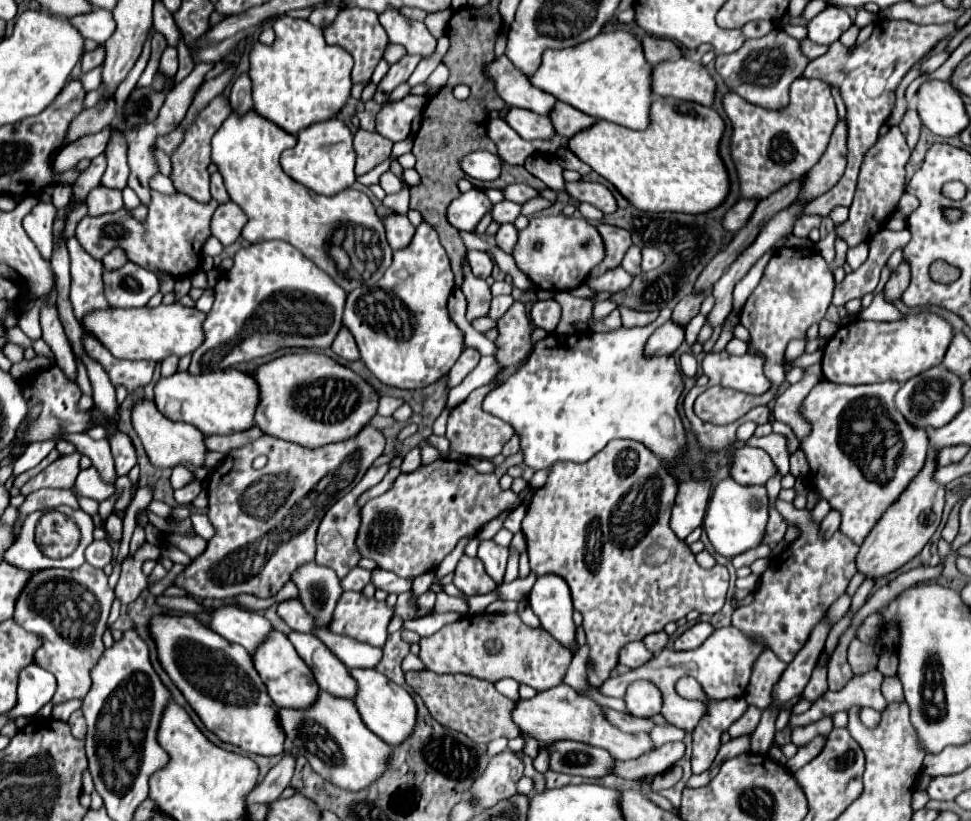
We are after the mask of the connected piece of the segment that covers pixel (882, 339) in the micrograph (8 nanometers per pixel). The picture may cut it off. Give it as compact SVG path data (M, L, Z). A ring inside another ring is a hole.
M921 313L907 315L903 321L851 321L843 325L825 345L823 351L823 375L833 383L863 385L863 383L881 383L881 381L899 381L907 379L939 365L945 357L945 351L953 339L951 325L939 315Z

